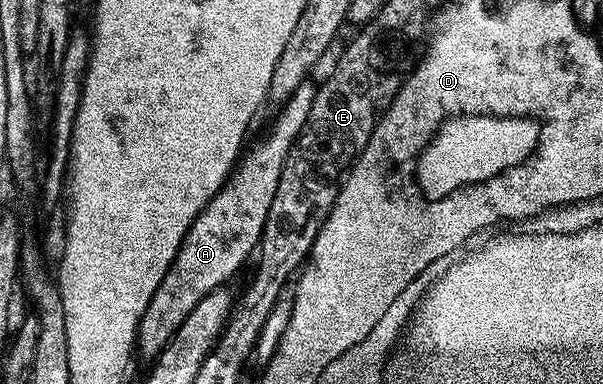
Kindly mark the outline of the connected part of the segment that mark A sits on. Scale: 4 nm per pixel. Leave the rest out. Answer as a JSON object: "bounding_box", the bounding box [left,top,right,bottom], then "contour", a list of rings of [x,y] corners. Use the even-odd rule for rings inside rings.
{"bounding_box":[135,80,317,363],"contour":[[[308,80],[295,87],[295,95],[288,97],[285,104],[276,110],[277,118],[269,134],[238,160],[225,184],[191,223],[167,275],[163,275],[159,287],[155,287],[155,295],[151,295],[151,303],[147,303],[147,311],[143,311],[139,319],[135,353],[146,363],[156,361],[157,356],[169,346],[183,319],[191,315],[195,303],[199,303],[203,295],[232,282],[241,264],[248,257],[250,260],[260,246],[267,211],[271,211],[271,199],[275,199],[279,175],[283,175],[283,163],[287,163],[287,155],[295,139],[299,139],[299,131],[303,131],[303,123],[307,123],[307,115],[311,115],[311,103],[317,94],[313,84],[312,80]]]}

